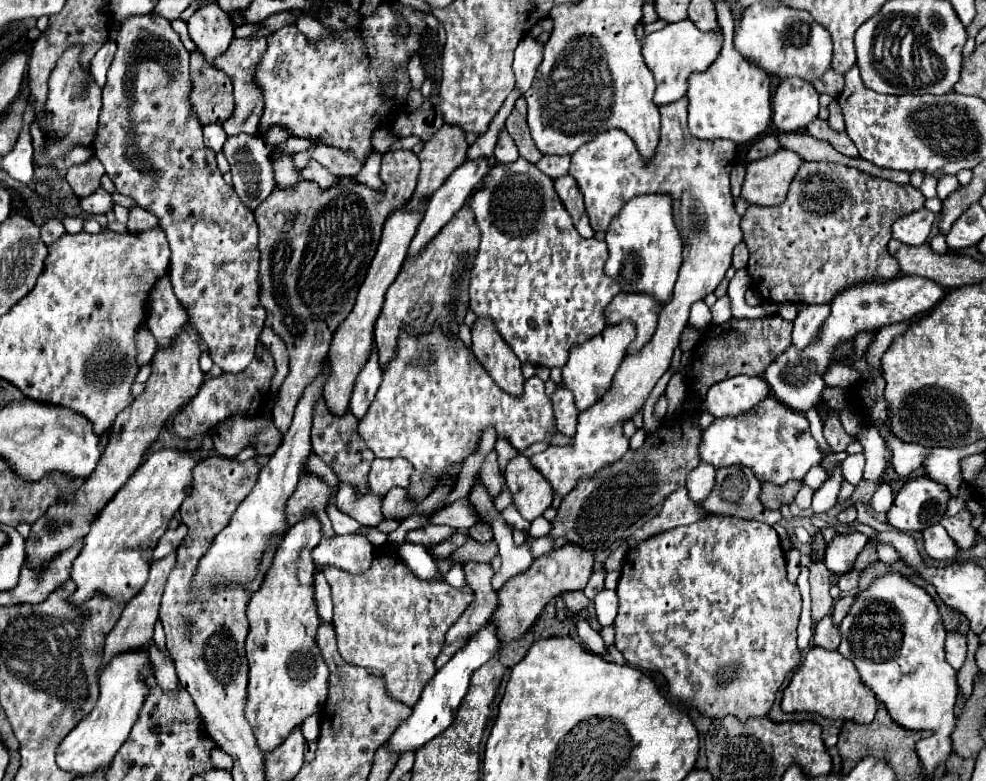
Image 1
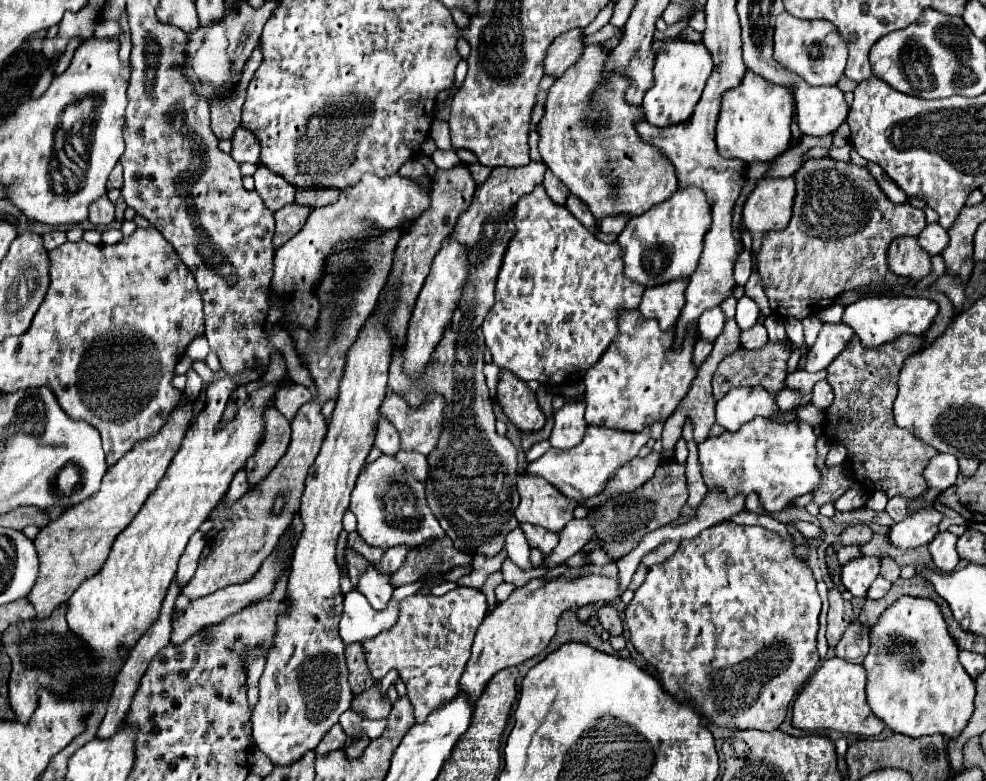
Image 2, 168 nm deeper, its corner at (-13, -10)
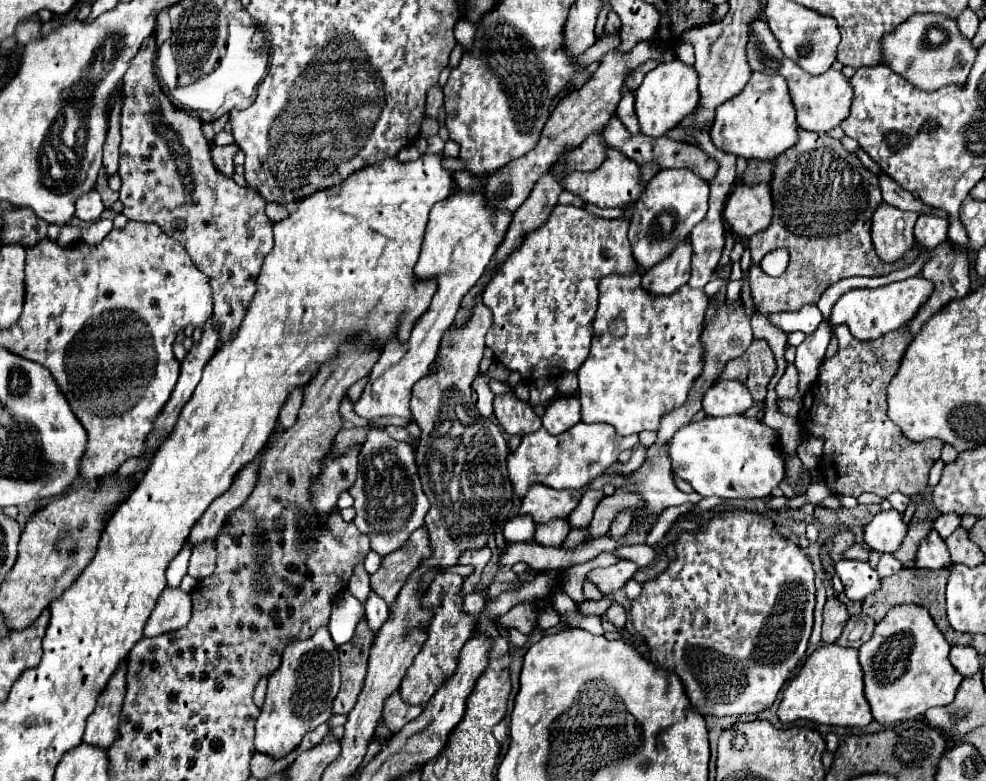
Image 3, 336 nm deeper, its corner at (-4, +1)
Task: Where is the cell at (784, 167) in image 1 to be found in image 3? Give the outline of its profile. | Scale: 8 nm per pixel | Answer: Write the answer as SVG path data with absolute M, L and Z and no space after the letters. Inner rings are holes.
M770 182L750 186L738 184L726 202L724 218L736 236L750 238L752 234L766 230L772 222L772 210L774 204Z

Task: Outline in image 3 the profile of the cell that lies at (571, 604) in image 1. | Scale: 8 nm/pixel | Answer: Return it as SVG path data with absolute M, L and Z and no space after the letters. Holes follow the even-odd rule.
M616 602L604 612L604 616L606 616L608 622L612 622L616 628L622 628L622 626L626 624L626 610L624 610L620 604L616 604Z

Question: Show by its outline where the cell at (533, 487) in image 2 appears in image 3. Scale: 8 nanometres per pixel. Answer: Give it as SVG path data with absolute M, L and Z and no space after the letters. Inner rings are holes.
M532 484L520 504L520 514L530 514L534 522L550 522L554 518L568 518L582 498L580 490L552 490L544 484Z

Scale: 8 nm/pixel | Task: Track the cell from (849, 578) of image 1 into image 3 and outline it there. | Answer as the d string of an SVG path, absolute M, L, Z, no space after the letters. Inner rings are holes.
M884 554L884 556L880 558L880 562L878 562L876 572L878 572L880 578L888 578L888 576L896 574L900 568L902 568L902 562L898 562L896 558L892 558L892 554Z

